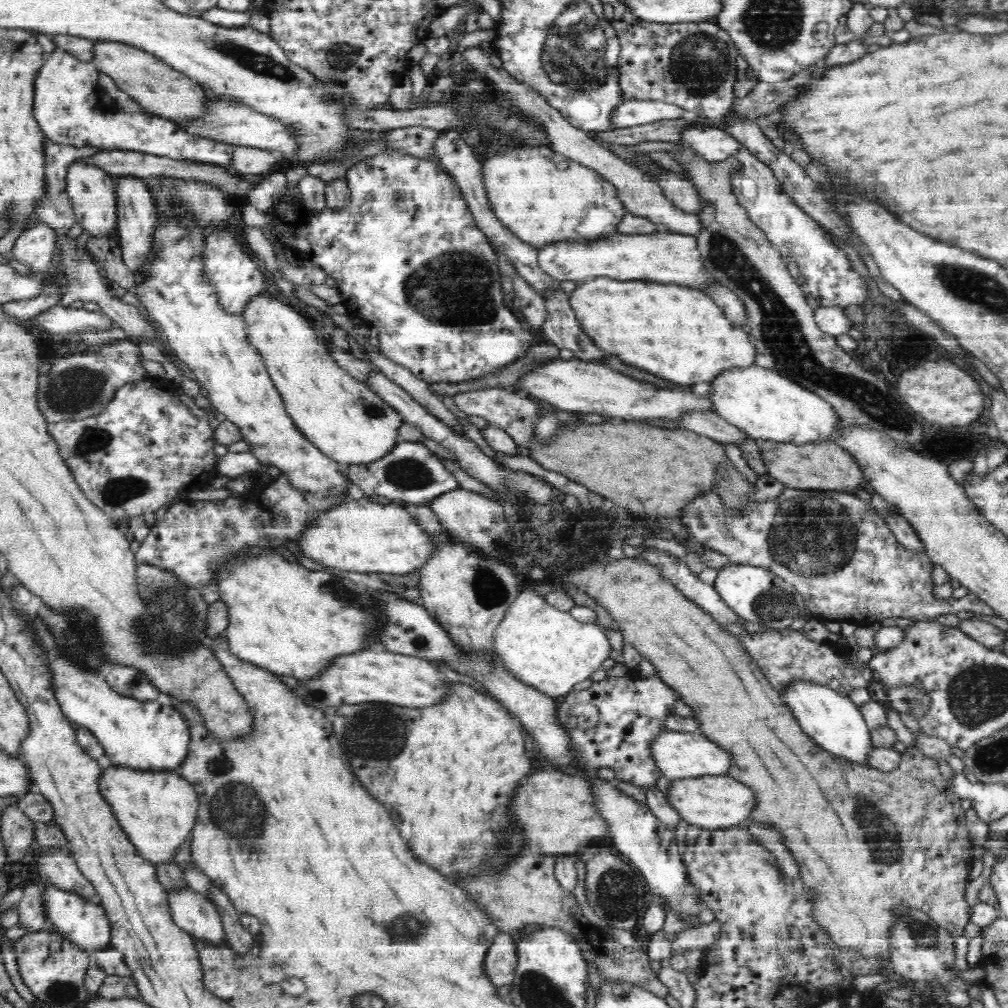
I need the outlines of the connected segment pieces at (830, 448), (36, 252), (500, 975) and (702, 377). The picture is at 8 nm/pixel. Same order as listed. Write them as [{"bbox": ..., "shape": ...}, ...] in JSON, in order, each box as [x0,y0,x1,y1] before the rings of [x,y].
[{"bbox":[759,441,866,493],"shape":[[[759,441],[759,451],[767,472],[786,488],[807,490],[823,489],[838,493],[853,492],[860,484],[866,484],[866,474],[855,461],[854,455],[844,450],[835,442],[823,444],[783,443],[776,441]]]},{"bbox":[10,224,58,275],"shape":[[[34,224],[16,240],[10,255],[18,262],[30,267],[34,275],[41,274],[51,264],[58,239],[56,232],[47,224]]]},{"bbox":[485,932,518,988],"shape":[[[499,932],[486,952],[485,970],[488,979],[498,988],[512,984],[518,964],[515,938],[510,933]]]},{"bbox":[569,277,756,386],"shape":[[[597,277],[577,286],[569,303],[582,330],[602,350],[666,381],[692,386],[714,381],[726,368],[746,369],[755,364],[756,344],[751,335],[734,328],[702,290]]]}]

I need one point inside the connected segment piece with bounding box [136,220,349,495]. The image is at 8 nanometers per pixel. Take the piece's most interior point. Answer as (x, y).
(176, 291)

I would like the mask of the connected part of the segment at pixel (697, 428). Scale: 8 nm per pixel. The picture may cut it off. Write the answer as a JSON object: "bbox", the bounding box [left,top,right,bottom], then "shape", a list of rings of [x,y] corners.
{"bbox":[681,411,750,446],"shape":[[[714,411],[684,413],[681,425],[684,429],[695,432],[696,434],[704,434],[708,438],[722,444],[737,446],[744,439],[750,438],[746,431],[730,424]]]}

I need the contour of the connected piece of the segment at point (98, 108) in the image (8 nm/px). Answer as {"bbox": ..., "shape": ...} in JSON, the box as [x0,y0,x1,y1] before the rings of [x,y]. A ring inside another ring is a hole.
{"bbox":[33,47,235,168],"shape":[[[56,47],[47,56],[42,68],[35,76],[35,101],[33,102],[36,122],[43,131],[43,134],[56,144],[66,144],[66,146],[95,146],[96,148],[110,148],[110,150],[136,150],[141,153],[155,154],[156,156],[166,156],[176,160],[198,161],[216,165],[224,165],[229,168],[232,164],[232,154],[235,146],[218,143],[217,141],[200,138],[190,134],[188,131],[180,129],[175,122],[165,117],[152,115],[148,118],[145,113],[108,112],[104,102],[110,98],[100,100],[100,86],[98,86],[97,67],[87,65],[78,57],[70,54],[63,48]]]}

